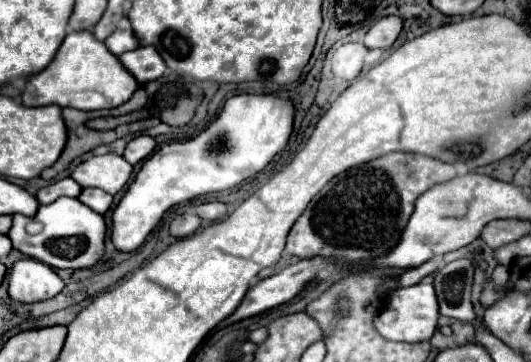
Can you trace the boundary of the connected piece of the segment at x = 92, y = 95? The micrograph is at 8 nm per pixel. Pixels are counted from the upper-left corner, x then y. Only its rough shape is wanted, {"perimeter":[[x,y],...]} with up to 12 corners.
{"perimeter":[[92,32],[28,78],[30,108],[102,110],[140,88]]}

